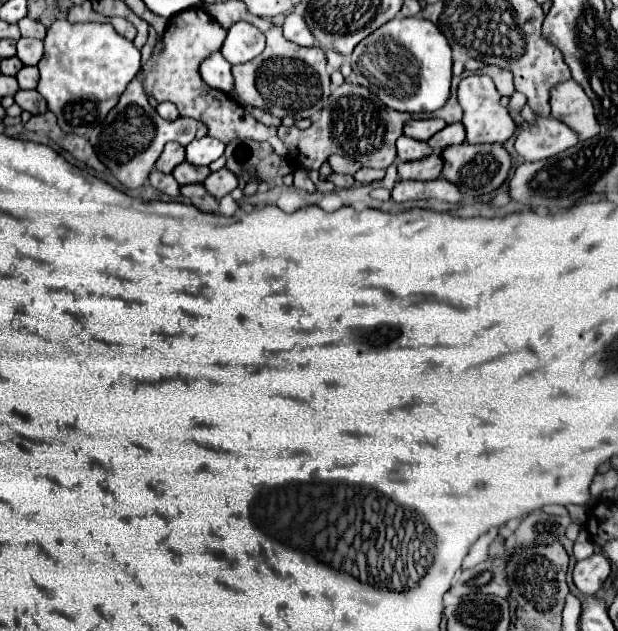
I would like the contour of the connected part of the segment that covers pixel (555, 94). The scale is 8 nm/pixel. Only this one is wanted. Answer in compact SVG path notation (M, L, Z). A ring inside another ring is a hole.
M573 79L551 89L551 115L571 127L579 139L591 139L599 133L593 103Z

